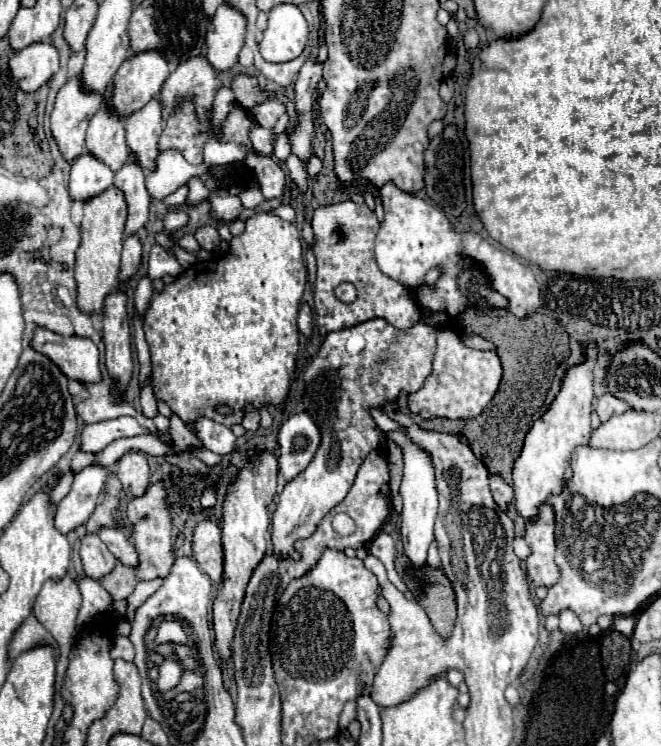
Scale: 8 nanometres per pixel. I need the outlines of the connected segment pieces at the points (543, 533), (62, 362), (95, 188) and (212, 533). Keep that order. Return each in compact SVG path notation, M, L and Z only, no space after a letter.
M548 504L540 506L540 516L536 520L526 522L524 540L532 550L524 560L530 584L536 588L550 588L560 580L560 570L554 562L554 510Z
M36 328L32 348L46 354L68 378L78 382L100 382L98 348L90 338L60 336L46 328Z
M90 152L78 156L70 170L70 196L74 200L88 200L108 186L112 186L114 172Z
M204 520L196 526L192 538L192 550L196 562L212 578L212 582L222 582L224 552L220 542L220 526L216 522Z

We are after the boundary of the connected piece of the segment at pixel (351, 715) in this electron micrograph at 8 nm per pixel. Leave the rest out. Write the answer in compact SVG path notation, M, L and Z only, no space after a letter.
M350 700L348 704L344 704L344 710L342 710L342 714L340 714L340 722L338 722L338 726L340 726L340 730L342 728L346 728L354 718L356 718L356 704Z

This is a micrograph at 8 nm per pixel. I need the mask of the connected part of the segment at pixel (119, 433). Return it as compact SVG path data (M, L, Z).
M120 416L116 420L102 420L102 422L96 422L96 424L88 424L82 430L80 440L82 440L84 452L100 452L118 438L140 436L140 434L146 434L146 432L148 432L148 428L142 428L136 418Z

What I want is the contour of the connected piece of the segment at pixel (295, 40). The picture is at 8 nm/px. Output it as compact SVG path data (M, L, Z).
M278 4L270 10L260 54L268 62L288 62L302 54L308 42L308 24L296 4Z

